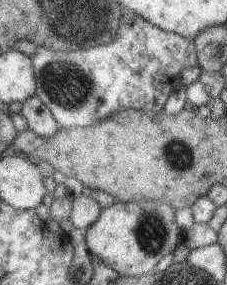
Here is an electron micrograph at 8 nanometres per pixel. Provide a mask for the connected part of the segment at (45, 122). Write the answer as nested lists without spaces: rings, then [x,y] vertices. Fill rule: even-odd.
[[[35,95],[22,103],[20,112],[27,119],[28,129],[38,136],[52,138],[60,125],[53,117],[51,110]]]

